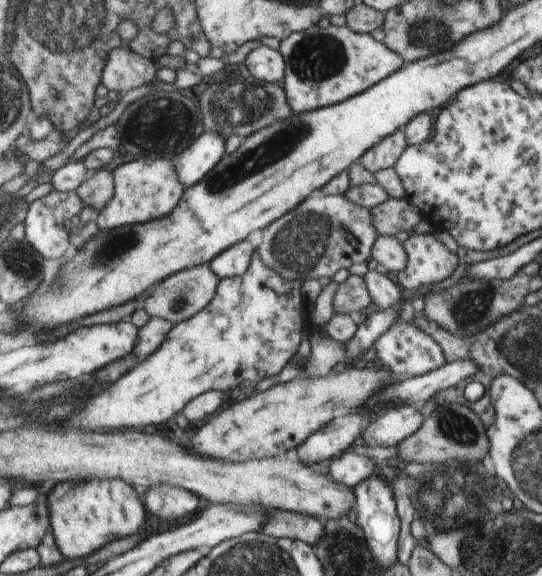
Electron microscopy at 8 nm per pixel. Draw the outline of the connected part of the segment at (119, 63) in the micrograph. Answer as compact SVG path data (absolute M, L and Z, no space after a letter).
M115 48L110 53L109 64L102 77L102 85L108 91L116 91L118 95L125 95L132 89L152 82L156 69L152 59L144 59L141 54L132 50Z

